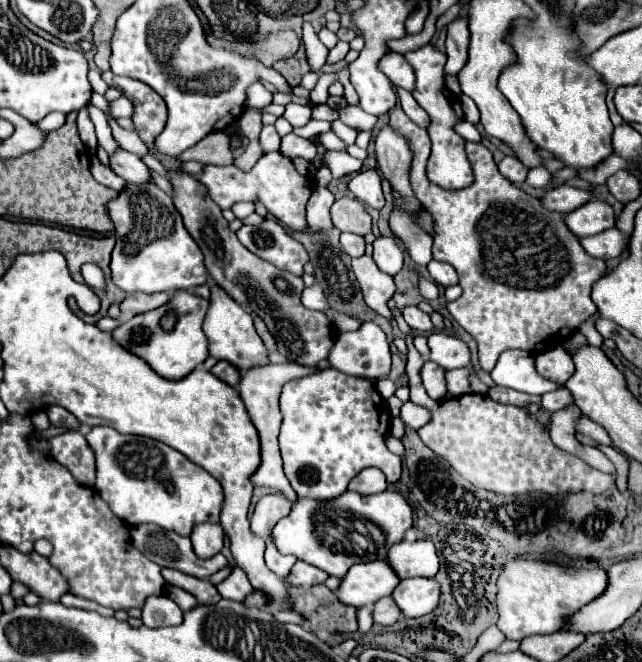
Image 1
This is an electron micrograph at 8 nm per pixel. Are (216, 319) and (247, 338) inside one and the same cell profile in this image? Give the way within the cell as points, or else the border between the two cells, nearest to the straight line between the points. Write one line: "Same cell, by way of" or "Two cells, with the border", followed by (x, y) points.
Same cell, by way of (233, 328)

